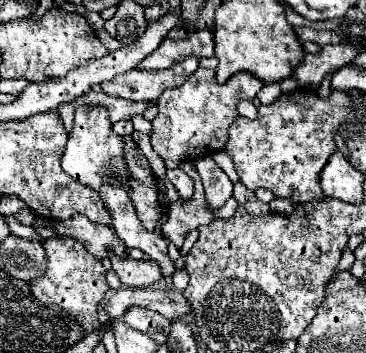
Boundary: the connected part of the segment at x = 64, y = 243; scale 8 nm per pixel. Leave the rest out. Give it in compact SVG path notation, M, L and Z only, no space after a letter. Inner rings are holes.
M54 237L44 241L44 249L48 255L48 267L44 277L38 281L28 283L32 295L42 305L58 305L86 329L86 333L92 331L92 323L98 323L98 305L104 299L106 291L110 289L104 279L104 267L102 263L84 249L84 245L72 237Z

